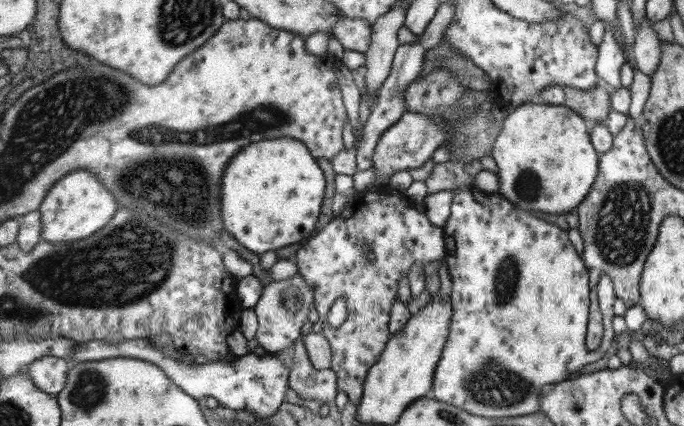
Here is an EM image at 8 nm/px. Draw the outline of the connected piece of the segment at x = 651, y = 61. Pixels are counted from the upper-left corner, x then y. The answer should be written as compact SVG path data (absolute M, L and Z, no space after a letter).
M642 22L638 28L637 41L632 45L635 65L646 75L653 74L659 58L661 58L661 43L657 32L653 30L652 22Z

